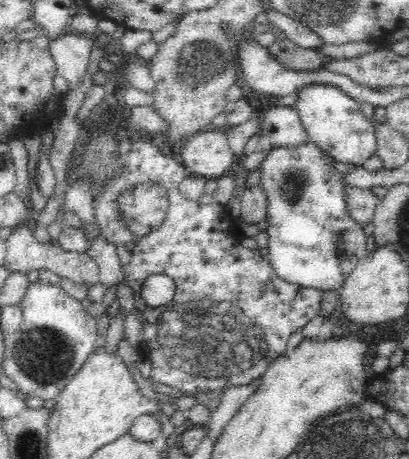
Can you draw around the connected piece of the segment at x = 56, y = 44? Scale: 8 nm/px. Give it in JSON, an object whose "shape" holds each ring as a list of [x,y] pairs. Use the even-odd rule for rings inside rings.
{"shape":[[[67,34],[53,39],[49,43],[57,73],[67,81],[69,90],[75,89],[89,68],[89,58],[94,48],[95,35]]]}

